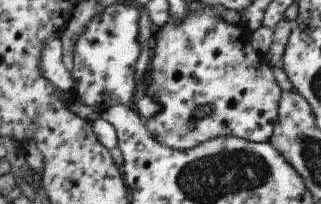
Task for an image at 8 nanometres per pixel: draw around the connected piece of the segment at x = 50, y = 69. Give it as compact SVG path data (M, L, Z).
M55 35L44 44L42 54L40 54L40 72L42 78L46 78L52 86L57 86L59 90L67 93L74 87L71 72L68 72L60 58L61 35Z

